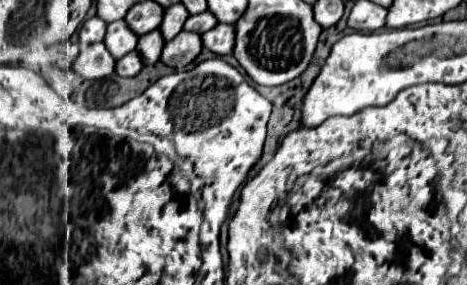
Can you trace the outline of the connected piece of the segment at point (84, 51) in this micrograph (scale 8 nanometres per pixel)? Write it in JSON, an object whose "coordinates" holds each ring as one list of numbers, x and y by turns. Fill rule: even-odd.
{"coordinates":[[103,43,81,47,73,71,85,79,103,79,115,71,115,59,107,53]]}

